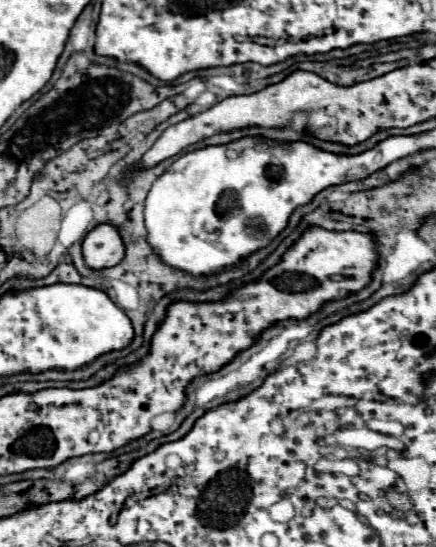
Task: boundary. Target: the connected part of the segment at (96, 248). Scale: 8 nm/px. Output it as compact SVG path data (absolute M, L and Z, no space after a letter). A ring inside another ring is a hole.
M100 223L82 241L84 263L90 269L106 269L120 263L125 255L125 245L120 233L110 223Z

